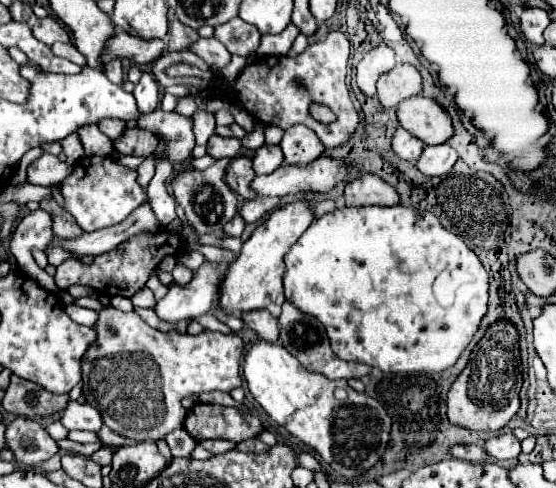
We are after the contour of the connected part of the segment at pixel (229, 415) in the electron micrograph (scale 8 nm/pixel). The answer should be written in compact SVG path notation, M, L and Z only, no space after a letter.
M197 403L187 413L183 427L197 443L205 439L233 439L239 443L263 431L263 425L251 413L213 403Z

